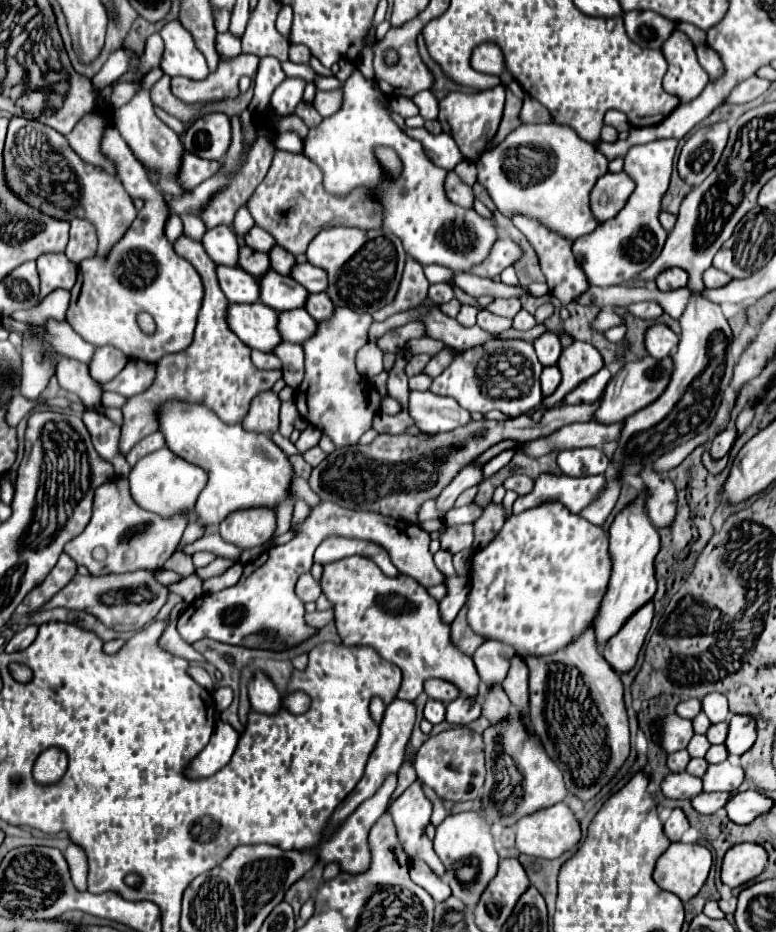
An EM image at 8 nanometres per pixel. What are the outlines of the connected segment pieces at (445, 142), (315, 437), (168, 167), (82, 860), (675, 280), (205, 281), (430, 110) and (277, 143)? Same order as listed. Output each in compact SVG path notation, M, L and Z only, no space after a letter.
M392 110L390 112L392 119L402 130L405 130L412 139L416 139L416 141L422 143L422 147L424 147L428 159L430 159L434 165L438 165L438 167L450 171L450 169L454 169L460 161L464 161L464 157L462 157L458 145L454 143L454 139L452 139L450 135L446 135L446 133L432 135L432 133L428 133L424 127L422 127L422 129L408 129L408 127L404 125L405 120L402 117Z
M308 425L308 429L312 429L312 433L302 433L300 439L296 441L296 447L298 447L300 453L316 447L318 441L320 441L320 437L322 437L322 431L320 431L320 429L316 429L316 427L312 427L312 425Z
M138 89L136 95L122 105L116 115L114 115L114 125L120 131L120 135L124 137L124 141L130 145L130 149L134 151L134 155L144 163L146 169L154 169L160 173L160 181L158 187L170 195L180 195L184 193L184 189L176 183L176 171L180 167L180 157L184 153L182 149L182 141L180 137L168 127L164 125L152 109L152 101L150 101L150 91L148 89Z
M70 845L64 851L64 859L70 867L70 879L78 891L86 891L86 857L78 845Z
M670 267L670 269L664 269L658 277L656 277L656 287L660 291L672 291L672 289L680 289L680 287L686 287L686 271L684 269L676 269L676 267Z
M182 235L182 237L178 237L178 241L174 241L174 251L180 257L184 257L186 261L190 261L192 267L202 277L202 285L204 285L202 309L198 313L198 325L196 325L192 345L188 349L184 349L182 353L162 357L156 363L154 385L150 389L146 389L144 393L130 397L124 403L124 407L122 407L124 423L120 427L122 433L120 433L120 443L118 443L118 451L124 457L140 439L144 439L146 435L150 435L158 429L156 407L160 403L164 403L166 399L204 403L206 407L214 409L214 413L218 413L218 417L222 421L232 425L232 423L240 423L244 419L244 415L248 413L250 401L258 393L268 391L282 377L280 369L258 371L250 361L250 347L244 345L242 341L238 341L238 337L234 337L234 333L230 333L230 329L226 325L226 317L224 317L228 303L226 303L222 289L218 289L218 281L216 281L216 273L214 273L216 265L214 265L214 261L210 261L206 251L202 249L202 243Z
M420 91L412 97L412 101L418 105L422 119L436 119L438 117L438 101L432 95L432 91Z
M280 131L276 135L276 139L274 139L274 147L276 149L288 149L288 151L300 153L302 151L302 139L294 131Z

